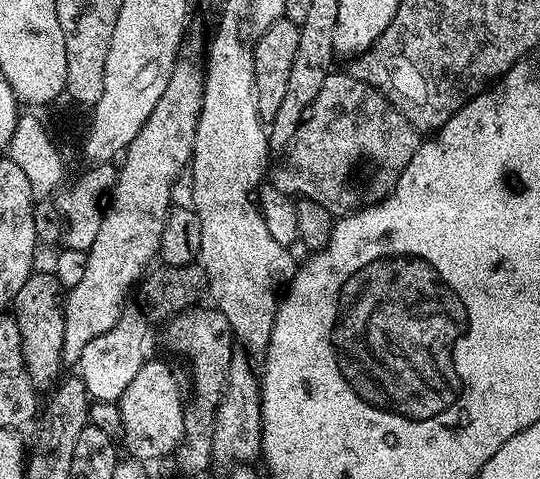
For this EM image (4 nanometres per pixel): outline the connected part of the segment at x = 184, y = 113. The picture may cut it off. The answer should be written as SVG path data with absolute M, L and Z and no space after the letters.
M177 57L166 92L162 92L158 104L154 104L154 112L150 112L146 124L142 124L142 132L134 136L124 151L124 163L119 163L116 184L100 219L98 237L86 252L82 280L69 289L63 299L62 363L65 367L75 367L82 356L82 348L86 348L94 336L102 336L102 332L110 332L110 328L118 324L121 309L129 301L132 285L136 281L137 285L145 277L160 253L162 228L174 202L172 181L183 170L185 173L191 163L204 95L201 63L184 57Z

